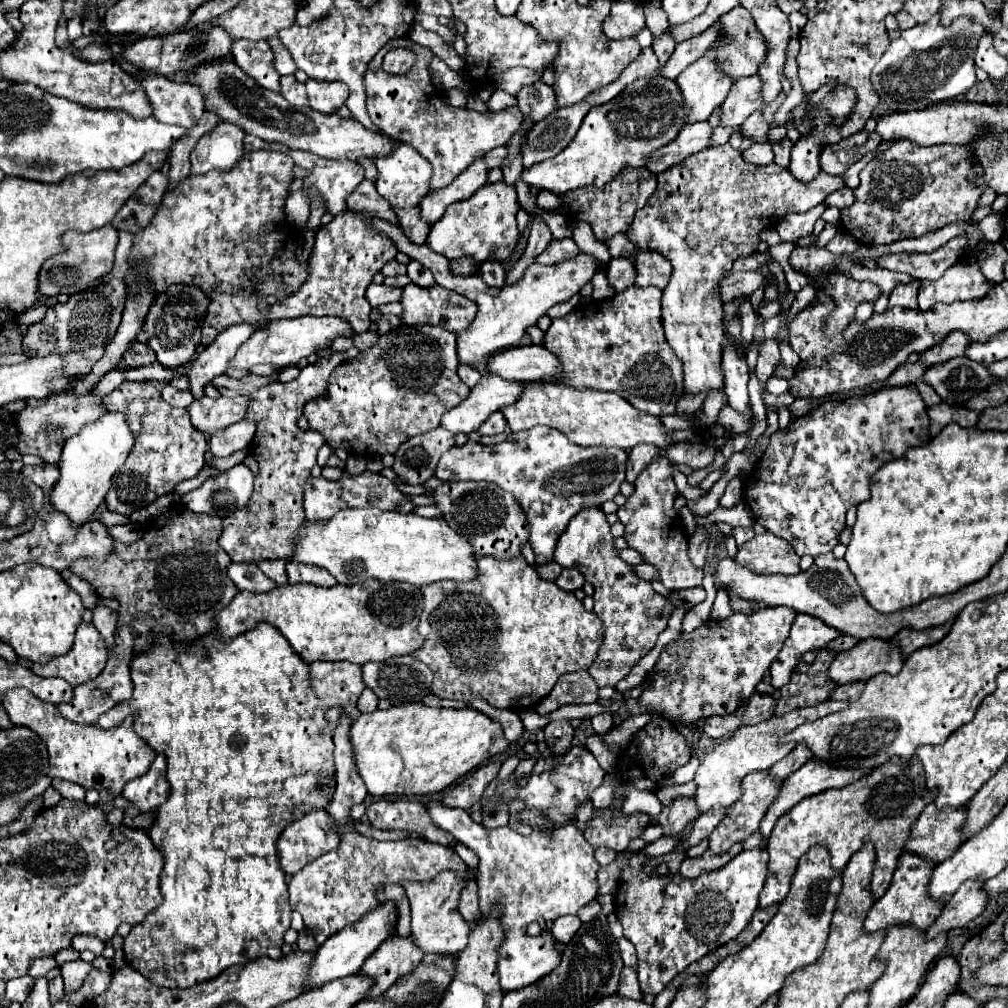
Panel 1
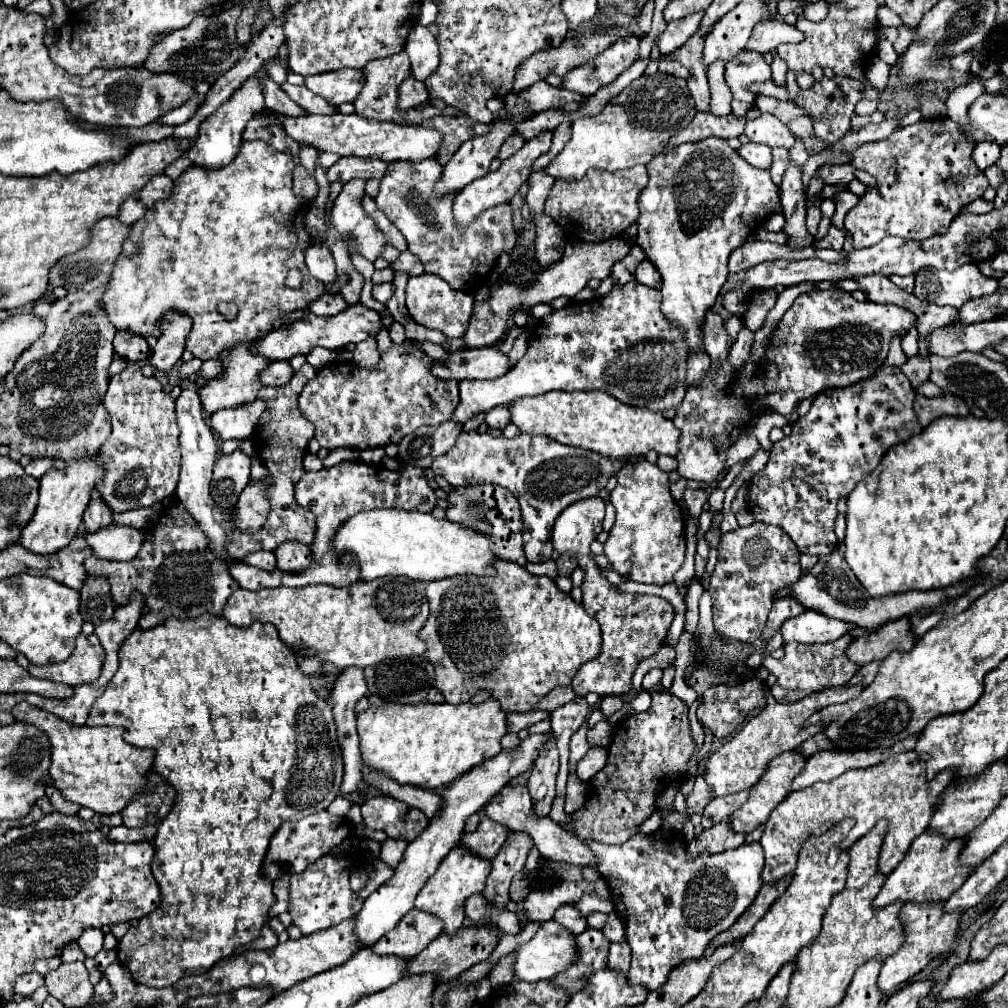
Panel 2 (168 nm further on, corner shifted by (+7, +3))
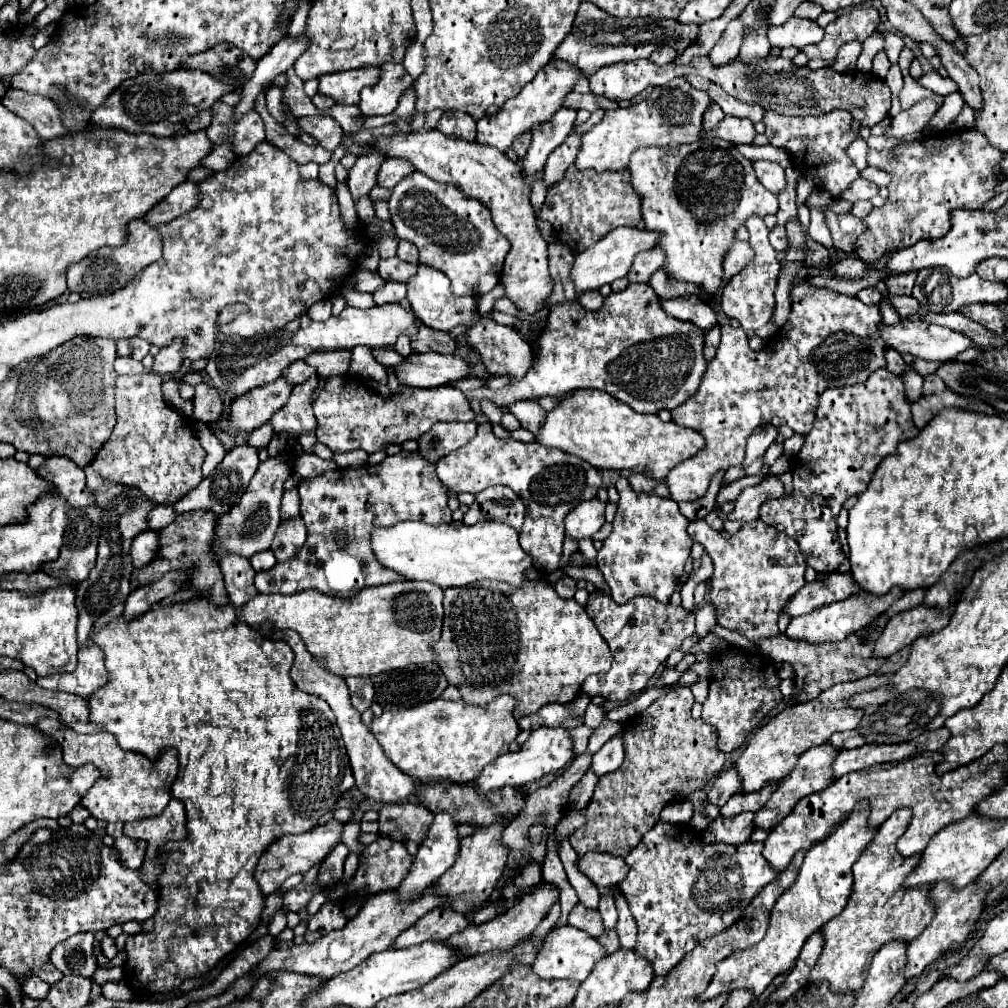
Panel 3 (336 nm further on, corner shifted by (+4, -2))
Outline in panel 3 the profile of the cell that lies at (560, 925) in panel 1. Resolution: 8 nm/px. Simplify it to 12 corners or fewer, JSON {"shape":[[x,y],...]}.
{"shape":[[576,904],[568,924],[598,938],[604,922],[598,910]]}

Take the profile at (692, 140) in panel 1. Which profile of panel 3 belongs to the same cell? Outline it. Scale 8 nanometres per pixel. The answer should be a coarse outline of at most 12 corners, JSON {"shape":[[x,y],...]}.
{"shape":[[724,116],[706,132],[738,146],[750,144],[756,130],[748,118]]}

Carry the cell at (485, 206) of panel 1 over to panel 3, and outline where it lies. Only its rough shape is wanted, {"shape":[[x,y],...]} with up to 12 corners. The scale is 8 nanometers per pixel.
{"shape":[[562,108],[534,126],[532,144],[520,162],[532,176],[574,128],[576,112]]}

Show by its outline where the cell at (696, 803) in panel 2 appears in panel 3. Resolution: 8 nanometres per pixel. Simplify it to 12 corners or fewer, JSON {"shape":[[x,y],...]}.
{"shape":[[734,768],[722,772],[708,792],[710,804],[724,806],[740,786]]}

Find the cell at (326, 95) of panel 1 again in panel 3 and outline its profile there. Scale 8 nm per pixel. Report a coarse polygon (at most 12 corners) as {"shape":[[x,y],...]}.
{"shape":[[378,66],[324,74],[320,94],[358,104],[380,78]]}

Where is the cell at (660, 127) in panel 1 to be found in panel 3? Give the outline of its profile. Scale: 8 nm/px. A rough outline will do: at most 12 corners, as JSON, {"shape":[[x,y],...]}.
{"shape":[[684,78],[608,110],[578,170],[624,170],[642,146],[694,142],[710,96]]}

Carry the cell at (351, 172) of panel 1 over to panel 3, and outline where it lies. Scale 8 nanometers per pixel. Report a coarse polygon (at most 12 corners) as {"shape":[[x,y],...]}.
{"shape":[[388,158],[378,172],[378,186],[394,188],[414,172],[404,158]]}

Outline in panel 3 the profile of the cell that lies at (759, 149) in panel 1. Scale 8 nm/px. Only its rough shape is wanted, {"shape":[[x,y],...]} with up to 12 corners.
{"shape":[[754,162],[758,180],[770,192],[780,194],[786,186],[780,164]]}

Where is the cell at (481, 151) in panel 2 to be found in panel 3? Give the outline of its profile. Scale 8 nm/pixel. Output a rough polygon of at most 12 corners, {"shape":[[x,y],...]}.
{"shape":[[548,62],[496,116],[478,120],[478,142],[506,152],[512,140],[562,108],[582,78]]}

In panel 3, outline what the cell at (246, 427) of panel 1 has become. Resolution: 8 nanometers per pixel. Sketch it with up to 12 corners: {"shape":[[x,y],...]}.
{"shape":[[278,378],[238,396],[232,430],[260,428],[286,404],[292,388]]}

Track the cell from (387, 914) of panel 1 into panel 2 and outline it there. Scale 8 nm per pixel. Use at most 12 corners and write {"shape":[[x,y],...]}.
{"shape":[[545,735],[483,761],[441,795],[443,811],[407,845],[395,875],[353,919],[371,947],[481,811],[535,761]]}

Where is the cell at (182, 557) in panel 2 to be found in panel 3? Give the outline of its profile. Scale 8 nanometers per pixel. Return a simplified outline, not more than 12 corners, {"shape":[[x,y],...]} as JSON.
{"shape":[[180,514],[160,530],[156,560],[134,570],[146,586],[170,570],[194,570],[190,590],[204,588],[230,604],[210,546],[214,518]]}

